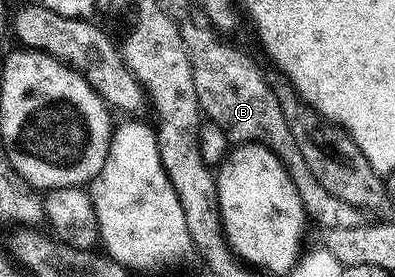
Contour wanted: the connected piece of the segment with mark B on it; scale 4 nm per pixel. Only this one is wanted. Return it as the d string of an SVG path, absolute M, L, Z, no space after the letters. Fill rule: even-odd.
M208 23L201 25L181 25L181 34L185 40L185 50L193 64L195 75L195 95L201 104L202 114L208 120L219 123L229 136L230 142L237 145L265 145L287 167L295 187L299 191L299 199L303 199L306 218L310 222L318 221L322 230L351 227L358 220L358 210L351 203L331 195L327 187L315 179L311 167L303 159L297 146L295 135L283 117L283 107L277 98L274 86L265 78L265 73L244 53L231 45L214 26Z

